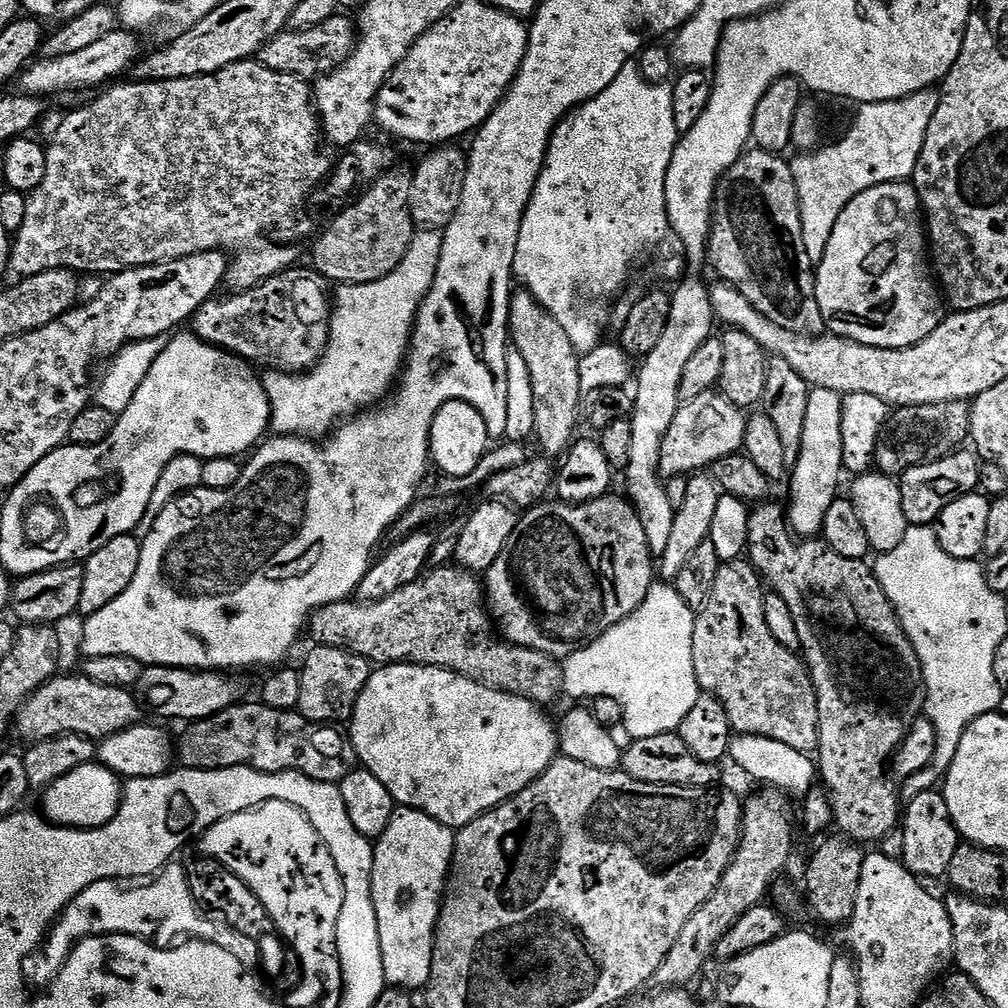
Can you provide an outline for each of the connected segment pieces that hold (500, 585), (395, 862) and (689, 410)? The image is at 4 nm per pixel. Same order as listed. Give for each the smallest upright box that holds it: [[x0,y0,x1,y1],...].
[[482,494,654,658],[372,807,453,990],[661,390,747,477]]

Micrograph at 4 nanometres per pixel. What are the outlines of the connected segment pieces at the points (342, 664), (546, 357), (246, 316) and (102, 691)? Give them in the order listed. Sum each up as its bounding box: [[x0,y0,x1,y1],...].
[[298,646,374,725],[508,290,582,457],[190,267,330,374],[14,674,142,742]]

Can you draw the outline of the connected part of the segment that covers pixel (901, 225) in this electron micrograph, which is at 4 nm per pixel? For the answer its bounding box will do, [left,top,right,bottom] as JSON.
[815,182,942,348]

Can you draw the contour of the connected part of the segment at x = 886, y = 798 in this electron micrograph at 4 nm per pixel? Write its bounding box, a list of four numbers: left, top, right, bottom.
[746,502,924,846]

